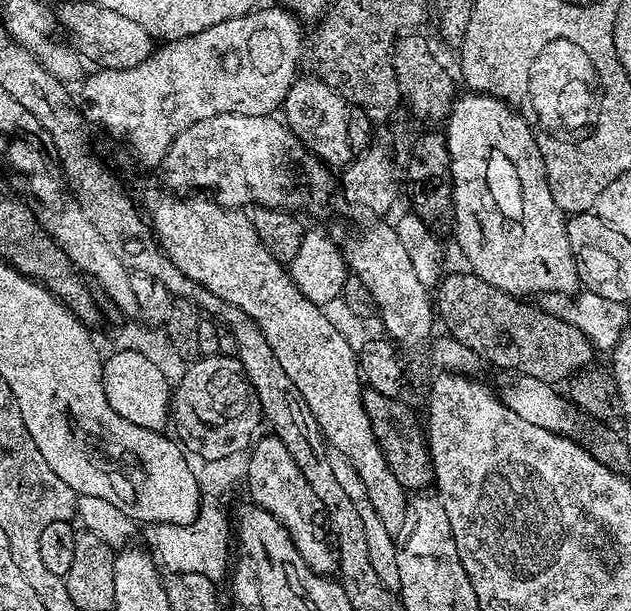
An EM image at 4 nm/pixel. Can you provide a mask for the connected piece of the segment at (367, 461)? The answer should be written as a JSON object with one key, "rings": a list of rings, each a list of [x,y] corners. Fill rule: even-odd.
{"rings":[[[159,188],[147,190],[145,211],[162,251],[185,276],[192,278],[192,282],[216,294],[216,298],[244,310],[244,314],[248,314],[248,318],[252,318],[252,322],[260,326],[284,374],[288,374],[296,390],[300,390],[302,403],[310,411],[310,418],[323,441],[333,451],[348,458],[352,470],[360,474],[360,482],[364,482],[364,490],[368,490],[368,502],[372,502],[372,508],[379,515],[380,522],[384,522],[384,530],[391,534],[401,533],[408,524],[408,492],[388,466],[386,456],[376,442],[376,434],[372,434],[370,419],[362,401],[364,381],[358,368],[357,351],[350,348],[343,335],[328,322],[325,311],[319,305],[308,302],[304,294],[300,294],[298,287],[290,281],[290,273],[284,264],[268,254],[268,250],[260,242],[251,217],[245,211],[220,206],[206,194],[171,194]]]}

